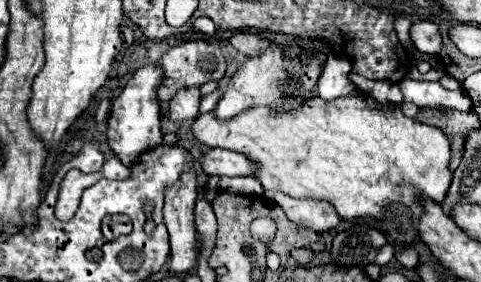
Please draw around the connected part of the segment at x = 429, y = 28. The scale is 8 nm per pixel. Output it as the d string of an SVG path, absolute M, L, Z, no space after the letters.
M418 21L410 29L410 37L420 53L438 55L442 51L442 33L434 21Z

